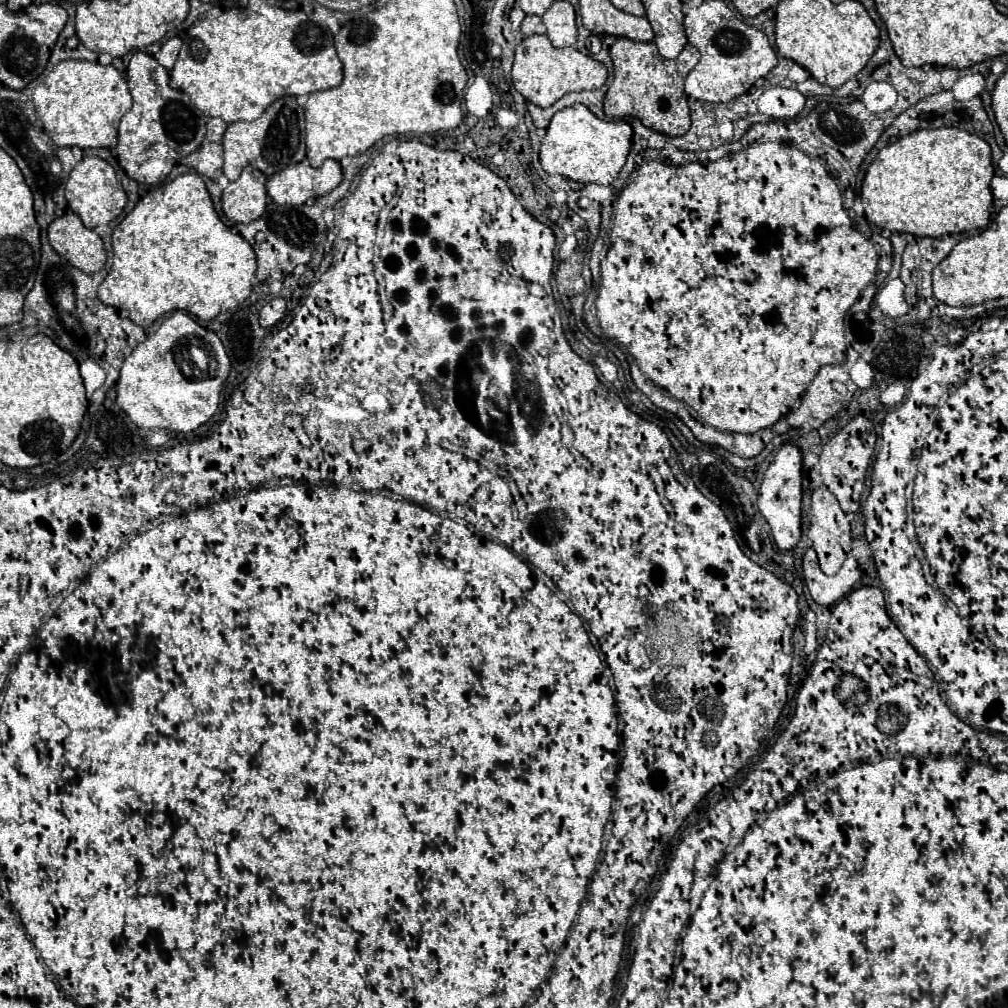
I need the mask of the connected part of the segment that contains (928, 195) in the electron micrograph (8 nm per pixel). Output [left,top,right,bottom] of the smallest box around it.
[861,127,995,237]

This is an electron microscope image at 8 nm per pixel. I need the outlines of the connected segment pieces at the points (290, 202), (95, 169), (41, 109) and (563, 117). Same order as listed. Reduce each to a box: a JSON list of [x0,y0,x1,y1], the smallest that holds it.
[[267,159,341,207],[65,157,128,229],[33,59,131,147],[539,105,631,185]]

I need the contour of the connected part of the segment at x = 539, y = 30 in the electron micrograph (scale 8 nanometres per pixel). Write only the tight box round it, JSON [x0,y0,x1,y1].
[521,15,545,37]

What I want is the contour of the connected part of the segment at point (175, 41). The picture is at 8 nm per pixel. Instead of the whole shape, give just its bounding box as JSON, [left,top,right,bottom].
[157,36,183,69]

